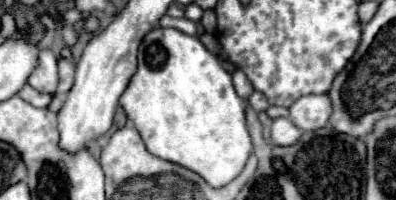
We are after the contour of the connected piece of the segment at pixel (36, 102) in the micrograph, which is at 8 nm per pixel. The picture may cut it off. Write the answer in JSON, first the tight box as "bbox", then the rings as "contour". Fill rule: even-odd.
{"bbox":[18,85,52,107],"contour":[[[24,85],[24,87],[18,91],[18,95],[20,95],[24,101],[28,101],[30,105],[34,105],[34,107],[48,107],[50,101],[52,101],[52,95],[40,93],[40,91],[32,89],[30,85]]]}

